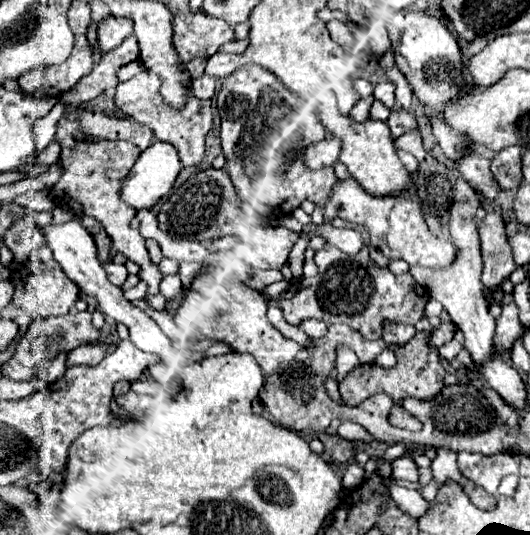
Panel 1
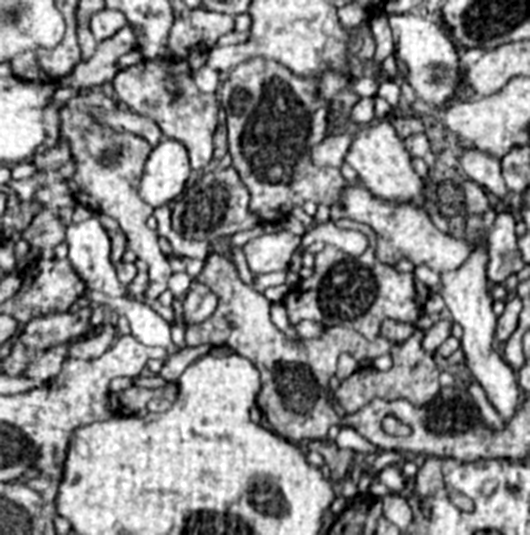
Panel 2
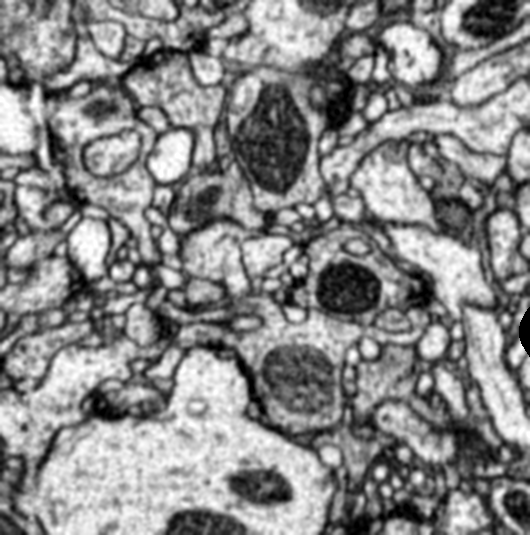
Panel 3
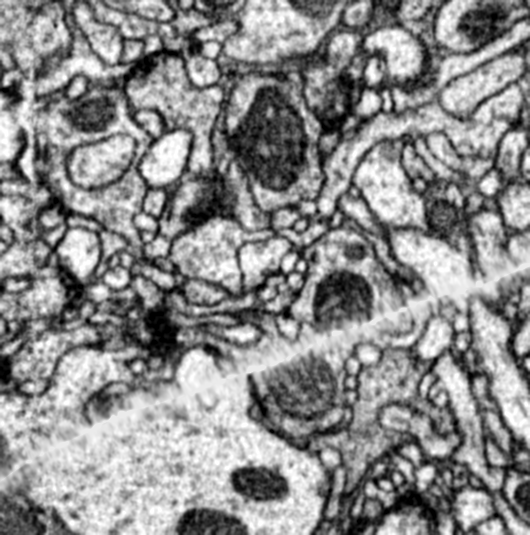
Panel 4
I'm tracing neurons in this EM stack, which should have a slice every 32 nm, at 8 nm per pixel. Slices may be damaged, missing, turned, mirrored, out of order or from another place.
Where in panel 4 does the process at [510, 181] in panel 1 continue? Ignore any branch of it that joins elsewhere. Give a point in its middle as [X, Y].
[515, 141]

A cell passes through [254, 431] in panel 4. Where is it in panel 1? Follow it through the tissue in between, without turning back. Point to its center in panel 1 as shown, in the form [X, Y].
[212, 475]

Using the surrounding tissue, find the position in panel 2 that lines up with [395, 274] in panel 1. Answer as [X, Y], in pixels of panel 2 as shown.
[399, 274]

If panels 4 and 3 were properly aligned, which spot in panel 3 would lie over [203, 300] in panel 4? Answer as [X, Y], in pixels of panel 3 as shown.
[207, 297]

